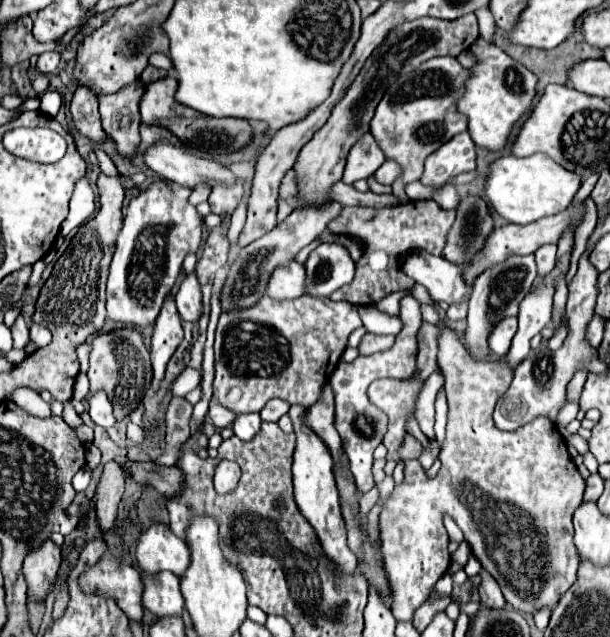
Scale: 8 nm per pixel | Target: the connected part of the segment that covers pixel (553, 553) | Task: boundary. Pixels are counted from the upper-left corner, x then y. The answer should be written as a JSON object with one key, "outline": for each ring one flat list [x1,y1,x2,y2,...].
{"outline":[[438,324,440,328,440,336,438,336,438,366,440,370,444,372,444,378,446,378,446,384,444,384,444,390,446,390,446,396,448,396,448,424,446,424,446,438,444,438,444,444,442,444,442,450,440,450,440,462,442,462,442,468,438,472,436,478,426,478,422,466,418,460,406,460,406,466,404,466,404,482,400,486,394,488,392,496,384,502,384,510,380,514,380,530,382,530,382,556,384,556,384,566,386,566,386,572,388,572,388,578,390,578,390,586,392,586,392,592,394,592,394,602,392,602,392,614,396,616,396,620,412,620,416,608,420,608,420,604,424,604,424,600,428,598,430,590,434,588,434,584,446,574,451,558,447,552,447,546,449,544,449,538,447,531,444,527,444,514,452,516,452,520,460,526,460,530,464,532,464,538,466,542,470,544,470,550,472,554,478,558,478,562,482,564,482,568,500,584,502,588,502,594,506,598,508,604,512,604,516,610,520,612,534,612,538,608,554,608,560,600,560,596,574,584,576,580,576,570,578,570,578,564,580,564,580,556,576,552,576,546,572,542,572,536,574,536,574,528,572,528,572,512,582,504,582,496,584,496,584,488,586,488,586,482,584,478,580,476,576,464,572,462,572,456,566,448,566,442,562,438,560,432,556,432,556,426,552,424,550,418,546,416,540,416,528,424,524,424,522,428,514,430,514,432,504,432,504,430,498,430,494,426,494,420,492,420,492,412,494,412,494,406,498,402,498,398,508,390,510,382,512,382,512,372,508,368,508,364,504,364,502,360,498,362,476,362,468,356,468,350,464,348,462,340,456,336,456,332,444,324]]}

